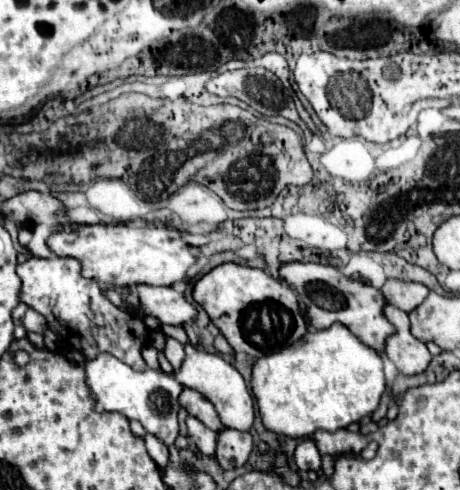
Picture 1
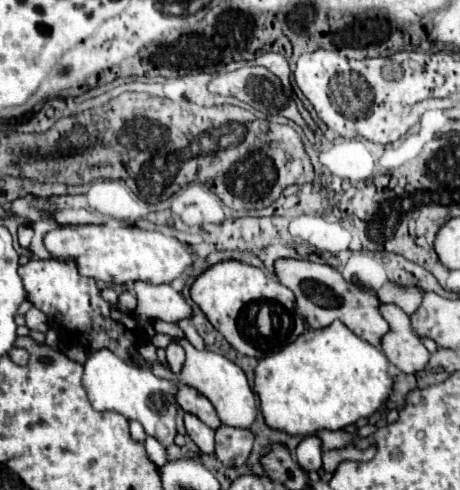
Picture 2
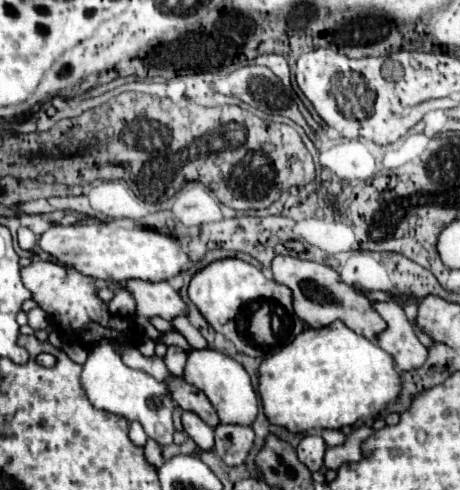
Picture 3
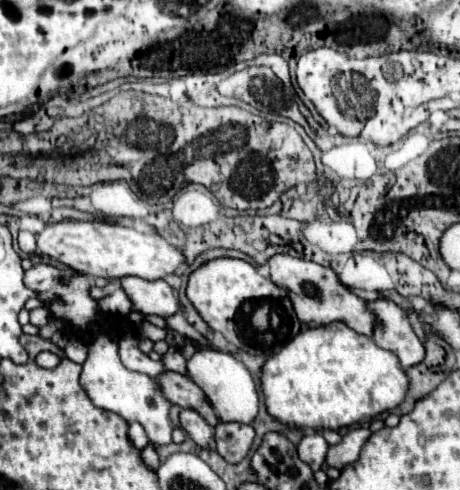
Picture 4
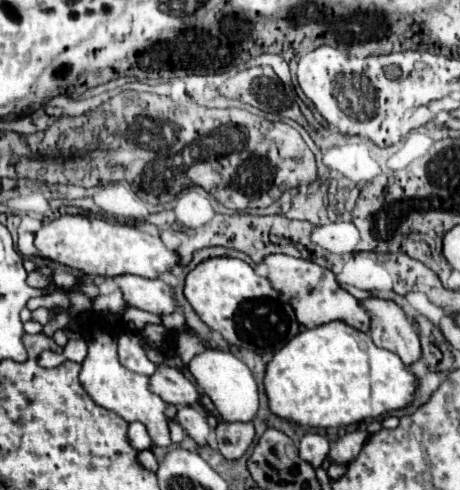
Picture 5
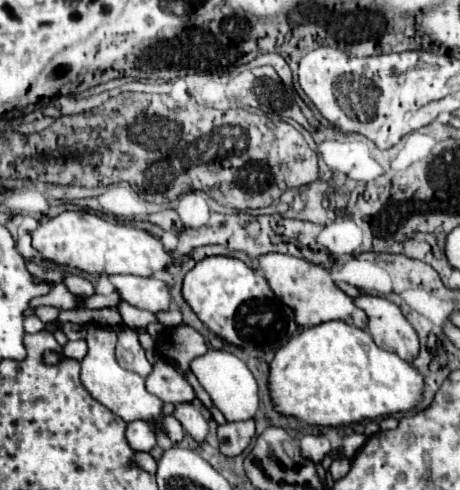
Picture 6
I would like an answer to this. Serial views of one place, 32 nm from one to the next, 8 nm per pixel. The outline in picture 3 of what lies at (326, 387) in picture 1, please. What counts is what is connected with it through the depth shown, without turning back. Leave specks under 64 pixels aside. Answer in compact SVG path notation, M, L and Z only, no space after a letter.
M340 320L324 328L308 328L286 344L280 352L262 360L258 368L258 394L262 398L264 414L270 424L282 426L288 432L304 434L308 430L340 430L356 424L360 418L380 414L400 394L400 374L394 370L392 358L374 342L354 334Z

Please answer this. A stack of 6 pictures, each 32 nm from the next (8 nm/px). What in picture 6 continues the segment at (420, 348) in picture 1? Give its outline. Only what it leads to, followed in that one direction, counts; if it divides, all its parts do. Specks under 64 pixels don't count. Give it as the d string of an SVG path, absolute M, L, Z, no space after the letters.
M360 296L356 298L356 304L368 314L368 332L372 334L376 346L398 354L408 362L418 356L418 334L392 300L380 296Z

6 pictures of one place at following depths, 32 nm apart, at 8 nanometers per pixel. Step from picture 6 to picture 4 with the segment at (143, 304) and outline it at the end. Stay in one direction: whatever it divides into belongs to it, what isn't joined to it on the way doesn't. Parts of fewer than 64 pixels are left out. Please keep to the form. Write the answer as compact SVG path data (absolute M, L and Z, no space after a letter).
M128 276L120 280L122 288L134 302L134 308L142 314L158 314L162 318L168 318L182 310L180 298L172 286L168 286L164 280L142 280L136 276Z

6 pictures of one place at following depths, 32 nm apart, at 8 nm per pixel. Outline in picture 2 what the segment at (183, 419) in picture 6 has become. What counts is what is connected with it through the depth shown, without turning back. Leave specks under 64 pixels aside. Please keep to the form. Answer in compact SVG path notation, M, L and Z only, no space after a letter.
M186 414L184 416L186 432L194 440L194 444L200 448L204 454L214 454L214 430L208 428L204 422L200 422L196 416Z

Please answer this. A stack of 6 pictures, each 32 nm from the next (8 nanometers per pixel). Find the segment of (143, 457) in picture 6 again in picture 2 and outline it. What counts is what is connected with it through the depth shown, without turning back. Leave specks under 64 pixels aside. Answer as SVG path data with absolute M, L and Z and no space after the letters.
M148 436L144 444L146 444L148 458L150 458L158 468L162 468L162 466L168 462L168 458L166 458L166 448L164 448L158 440L152 440L152 436Z

